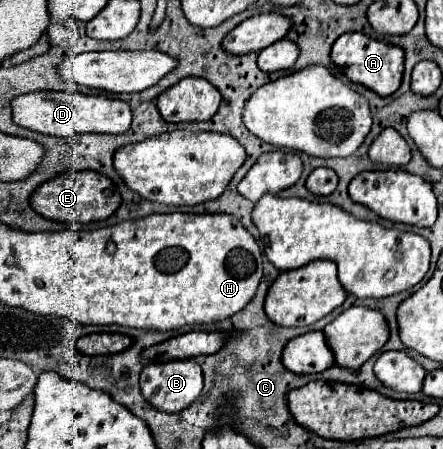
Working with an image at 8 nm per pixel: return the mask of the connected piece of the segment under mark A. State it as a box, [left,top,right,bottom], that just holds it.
[332,32,404,96]

